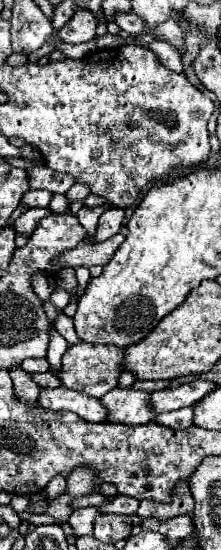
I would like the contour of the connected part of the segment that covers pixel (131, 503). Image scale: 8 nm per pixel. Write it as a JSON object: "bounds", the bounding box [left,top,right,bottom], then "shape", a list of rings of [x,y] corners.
{"bounds":[98,495,140,515],"shape":[[[117,495],[114,499],[104,503],[98,507],[101,514],[121,514],[121,515],[132,515],[136,513],[140,501],[133,497],[125,495]]]}

